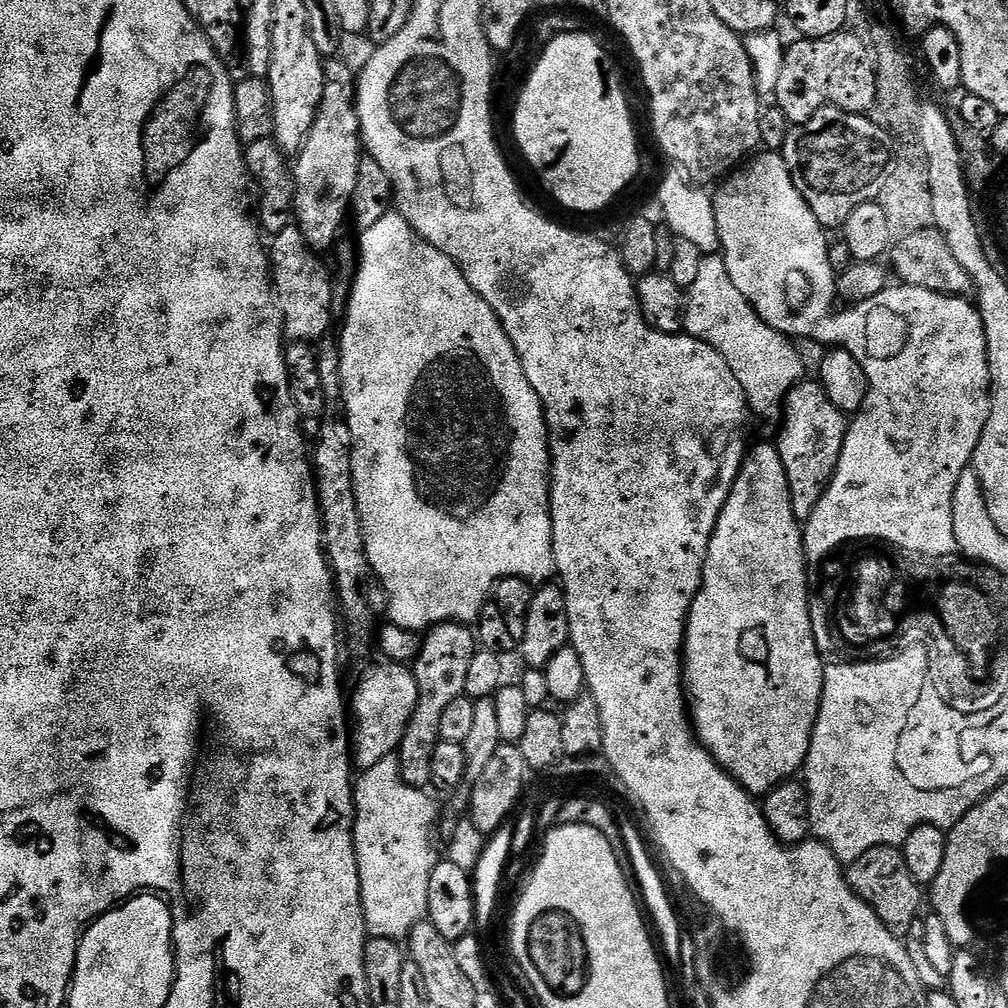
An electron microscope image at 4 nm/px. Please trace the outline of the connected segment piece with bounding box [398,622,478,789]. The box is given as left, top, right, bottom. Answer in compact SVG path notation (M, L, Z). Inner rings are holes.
M435 624L423 633L421 650L414 661L419 692L418 706L398 749L402 778L410 786L427 789L432 784L430 766L434 762L434 750L441 741L442 714L450 706L450 702L454 702L454 698L464 695L466 673L470 671L470 661L477 651L477 633L467 624Z

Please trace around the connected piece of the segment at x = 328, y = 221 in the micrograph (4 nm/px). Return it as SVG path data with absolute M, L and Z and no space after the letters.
M332 58L325 63L320 109L306 142L294 160L296 224L308 245L318 254L331 253L341 239L340 227L344 219L349 219L354 190L358 186L362 141L356 109L357 79L354 68L352 72L351 66L343 64L340 58Z

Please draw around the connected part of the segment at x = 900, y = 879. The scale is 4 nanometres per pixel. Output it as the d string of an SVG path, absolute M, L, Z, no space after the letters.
M887 844L866 850L862 858L847 865L848 884L863 900L868 903L882 918L882 922L890 931L901 938L905 937L916 917L921 915L920 892L922 886L914 882L914 874L910 874L910 866L906 866L906 858L899 847Z

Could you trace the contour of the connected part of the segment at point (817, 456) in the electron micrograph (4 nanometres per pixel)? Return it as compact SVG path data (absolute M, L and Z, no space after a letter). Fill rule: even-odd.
M805 378L788 391L779 425L778 447L797 520L806 521L814 514L814 506L818 506L828 483L834 478L849 423L849 417L826 398L826 390L815 379Z

